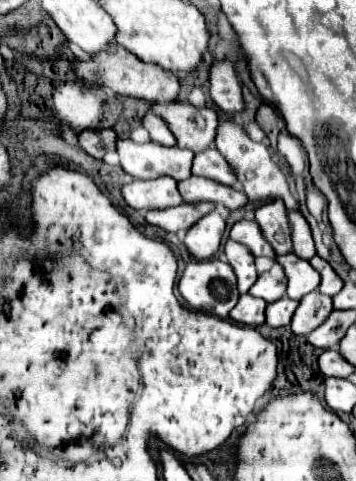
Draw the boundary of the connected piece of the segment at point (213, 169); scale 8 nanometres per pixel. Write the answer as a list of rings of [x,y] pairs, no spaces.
[[[207,148],[207,150],[199,152],[199,154],[195,154],[193,174],[211,178],[211,180],[227,184],[227,186],[231,186],[235,182],[235,174],[231,174],[229,164],[225,162],[225,158],[215,148]]]

